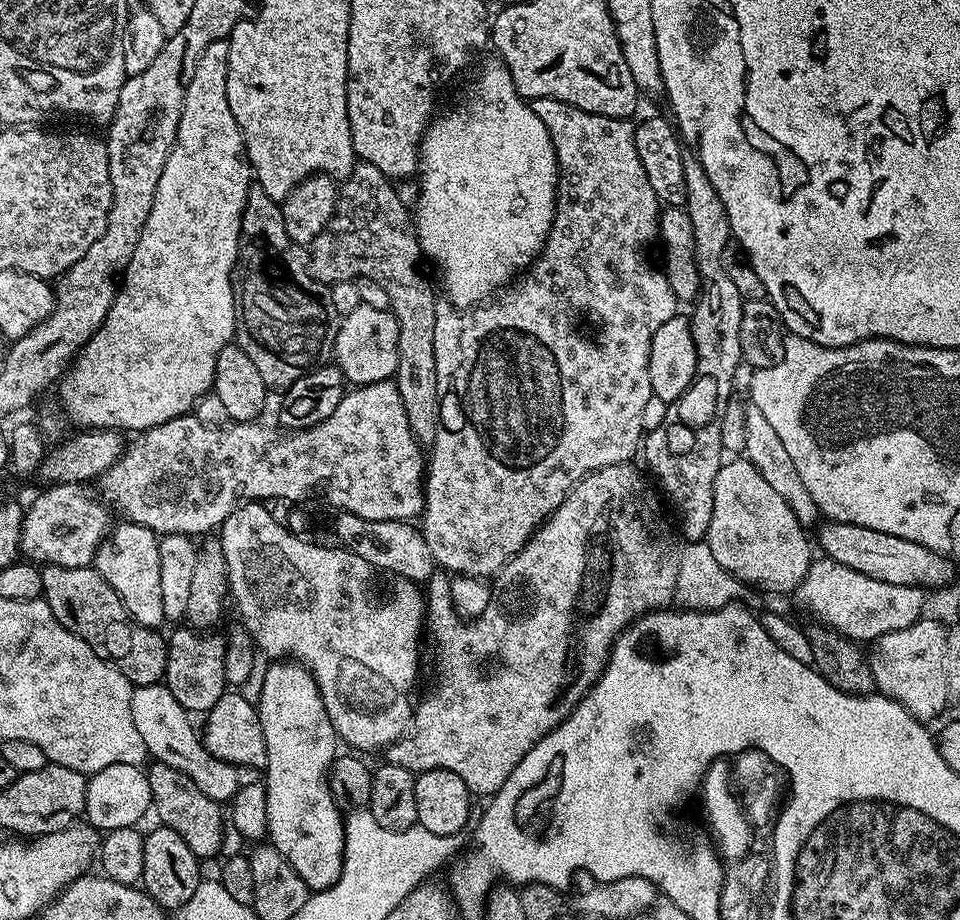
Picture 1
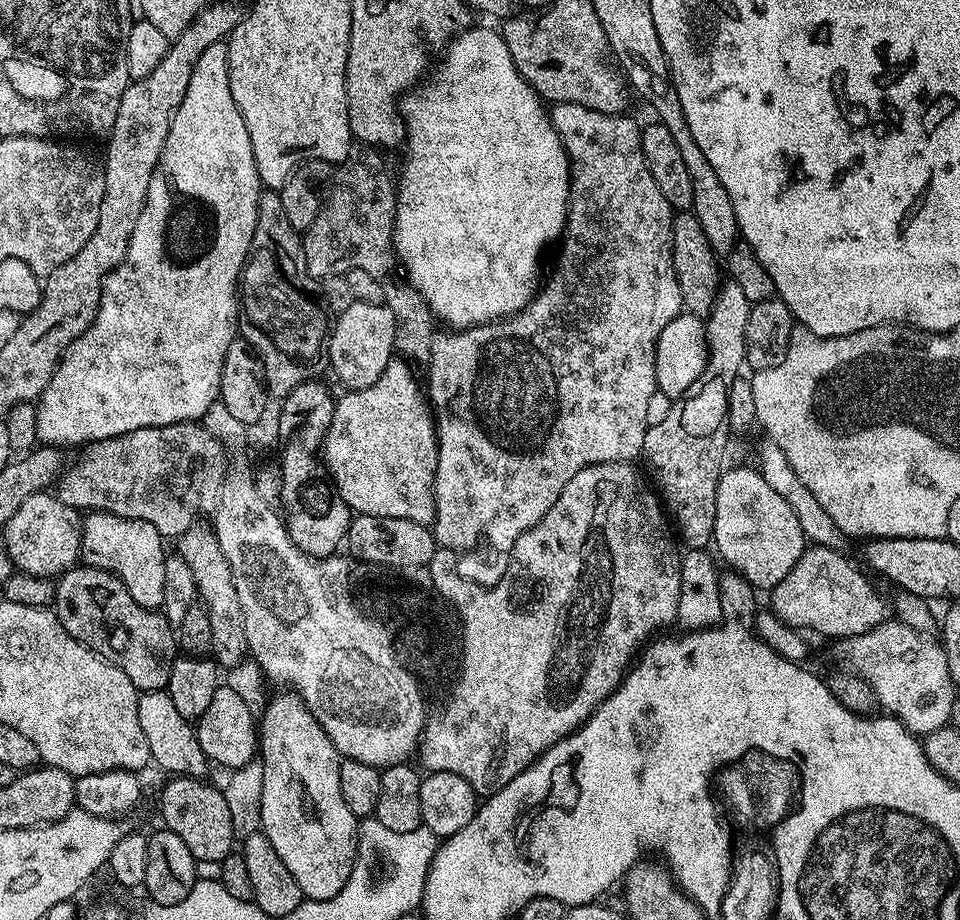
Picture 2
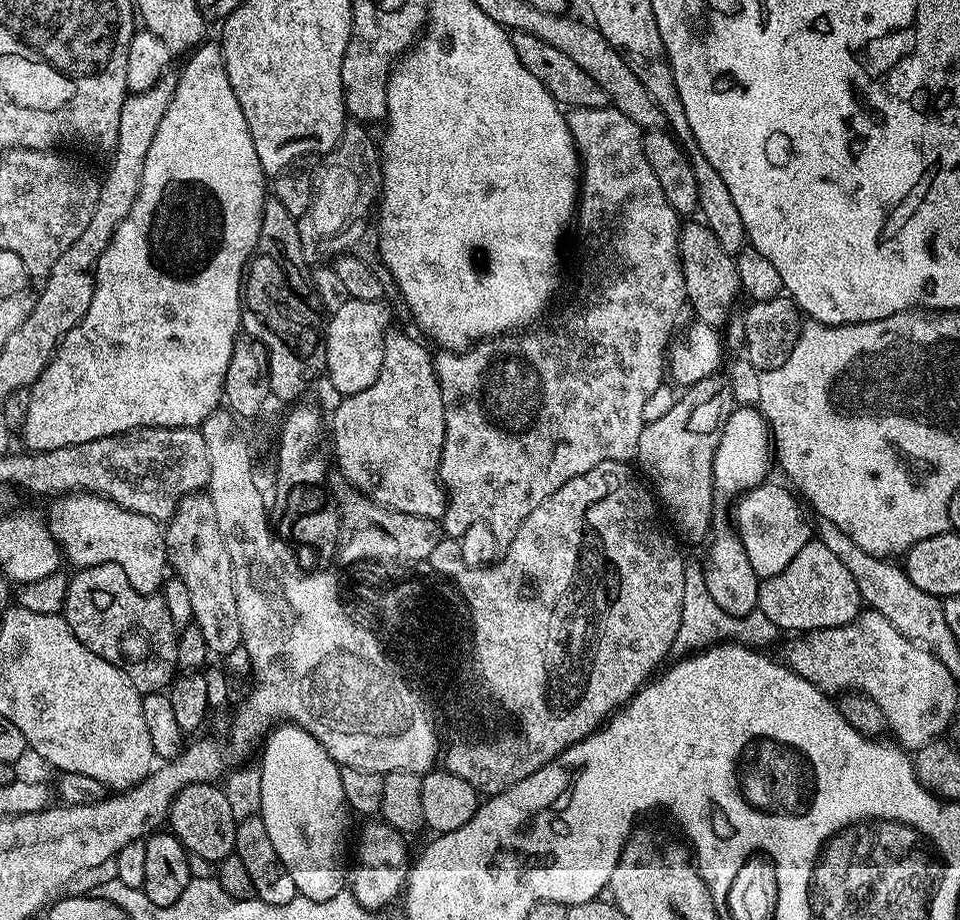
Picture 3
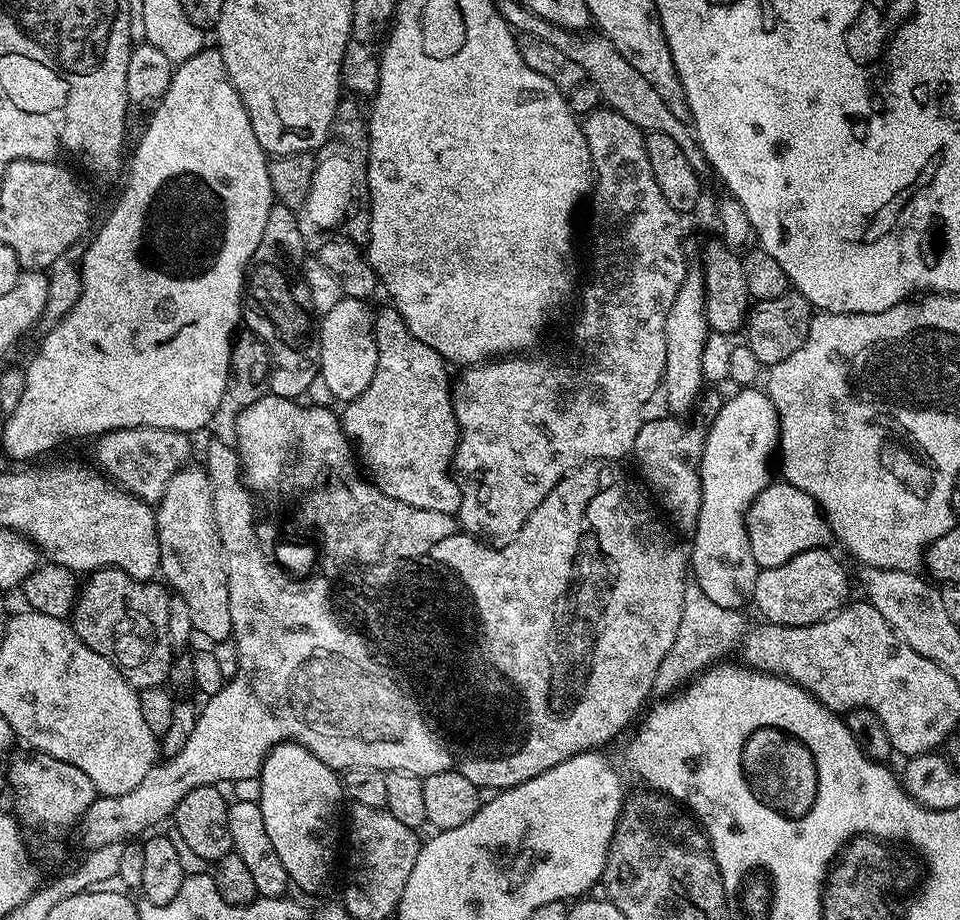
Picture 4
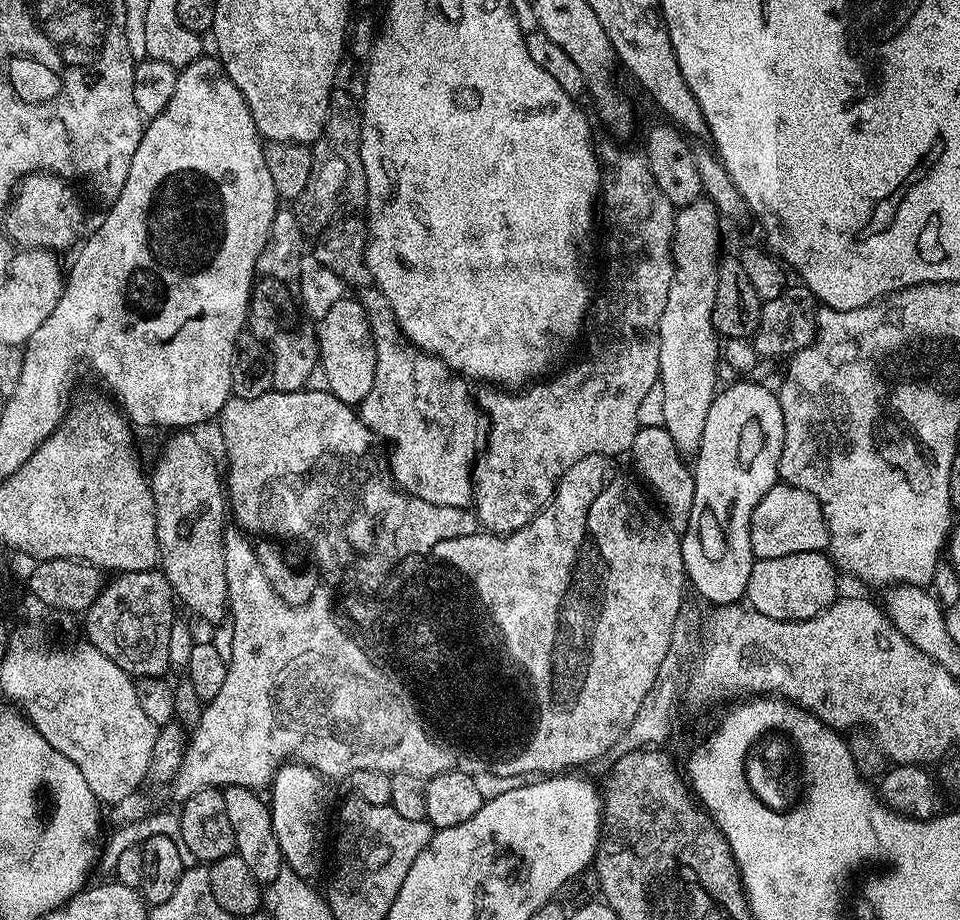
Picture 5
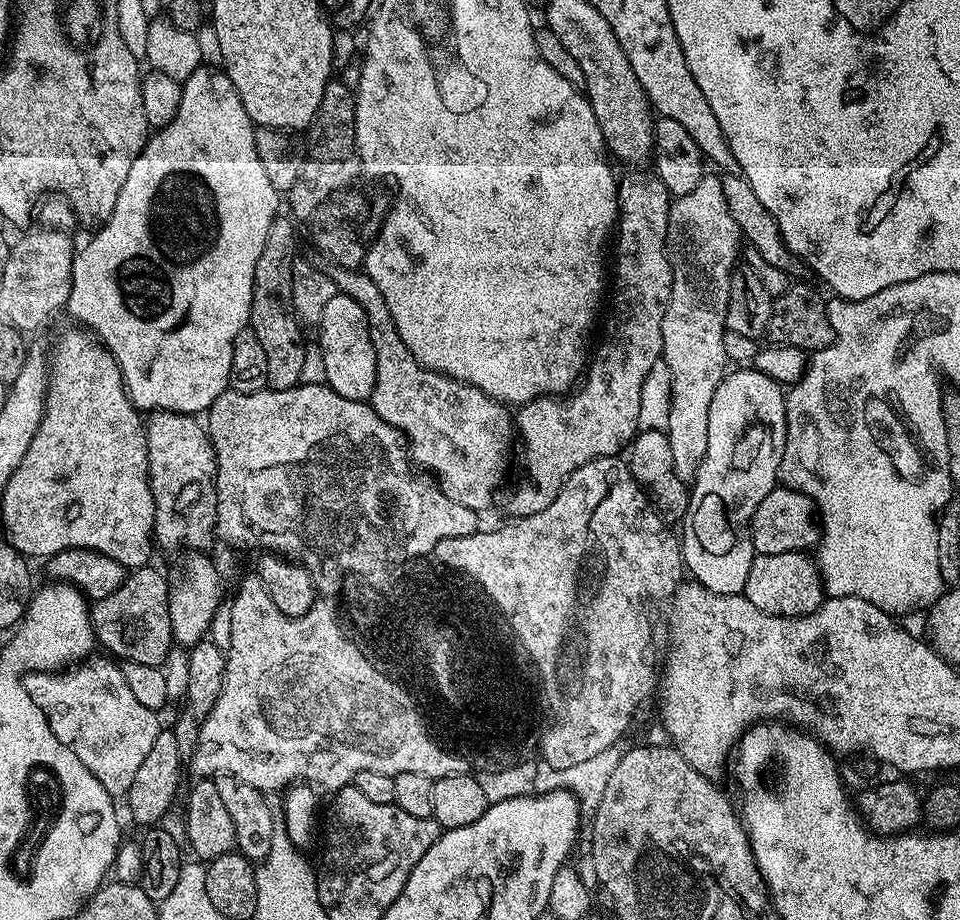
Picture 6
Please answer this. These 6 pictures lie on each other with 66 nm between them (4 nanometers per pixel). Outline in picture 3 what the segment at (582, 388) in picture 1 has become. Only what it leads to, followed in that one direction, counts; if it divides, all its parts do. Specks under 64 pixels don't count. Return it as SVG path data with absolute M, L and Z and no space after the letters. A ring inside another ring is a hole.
M613 106L574 108L567 113L567 117L568 129L576 143L576 153L580 155L581 170L578 207L574 213L574 228L576 224L576 236L580 239L580 281L576 284L576 297L573 298L572 305L565 310L564 317L557 324L520 330L515 334L489 336L470 348L441 351L441 356L437 355L434 360L444 411L440 482L444 485L448 504L444 507L442 528L449 537L461 538L474 522L486 522L499 541L509 542L515 538L515 532L522 526L522 522L538 509L550 494L554 494L560 486L565 486L566 482L576 475L593 470L599 463L607 460L631 461L636 455L638 438L645 426L642 406L646 406L650 394L654 394L654 390L658 390L658 386L666 380L666 357L669 355L670 341L673 339L672 327L675 326L680 311L685 311L686 308L684 275L680 261L681 217L677 216L670 202L666 202L666 194L662 194L662 185L658 182L654 170L650 170L650 162L646 162L644 132L630 118Z

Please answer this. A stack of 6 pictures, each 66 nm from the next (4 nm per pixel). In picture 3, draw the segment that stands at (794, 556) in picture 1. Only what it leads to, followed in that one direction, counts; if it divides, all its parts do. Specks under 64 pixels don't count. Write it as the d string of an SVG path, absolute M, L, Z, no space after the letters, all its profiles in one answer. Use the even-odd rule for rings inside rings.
M759 484L756 488L748 489L735 501L734 531L740 539L742 550L746 552L746 558L750 560L750 566L754 566L754 574L761 578L782 574L782 570L790 566L794 554L798 554L798 550L802 550L810 538L810 524L808 528L808 520L800 509L801 501L781 484Z

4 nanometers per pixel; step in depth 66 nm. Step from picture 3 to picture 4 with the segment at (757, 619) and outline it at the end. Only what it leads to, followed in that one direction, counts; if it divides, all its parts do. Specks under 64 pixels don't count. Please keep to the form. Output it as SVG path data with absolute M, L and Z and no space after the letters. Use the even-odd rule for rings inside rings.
M687 579L678 633L666 658L660 663L653 691L660 696L671 695L690 679L711 667L717 660L723 659L725 657L723 655L731 647L732 649L735 647L736 641L743 639L750 627L750 621L744 614L737 609L718 606L707 597L706 592L698 586L696 580Z

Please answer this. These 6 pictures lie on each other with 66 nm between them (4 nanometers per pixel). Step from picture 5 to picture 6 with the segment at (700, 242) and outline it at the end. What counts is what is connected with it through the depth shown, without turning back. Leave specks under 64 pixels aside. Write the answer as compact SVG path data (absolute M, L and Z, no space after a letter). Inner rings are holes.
M706 174L690 194L672 200L666 246L672 267L672 289L662 318L662 362L668 368L672 391L666 435L674 457L674 474L679 480L691 482L696 478L702 458L706 458L710 401L714 390L724 381L729 363L726 350L722 350L724 319L730 298L730 278L742 252L740 228L731 217L716 176Z

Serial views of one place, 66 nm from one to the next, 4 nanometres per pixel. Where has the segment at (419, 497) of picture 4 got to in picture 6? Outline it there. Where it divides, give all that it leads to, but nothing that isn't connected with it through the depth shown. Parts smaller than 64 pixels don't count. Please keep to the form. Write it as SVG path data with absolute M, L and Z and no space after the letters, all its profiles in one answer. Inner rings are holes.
M328 264L326 271L336 284L337 293L348 295L365 311L370 342L373 343L377 358L376 381L370 397L372 409L378 414L378 418L382 418L382 422L404 433L411 459L417 465L420 463L426 471L433 472L428 474L434 477L435 483L446 494L446 498L478 514L483 513L483 508L491 506L492 499L508 472L508 447L511 446L512 440L514 444L514 420L509 409L474 386L423 368L414 358L414 354L406 350L406 342L402 342L402 338L396 333L390 310L386 306L386 298L382 298L382 290L374 286L367 272L355 268L339 268L336 264Z

